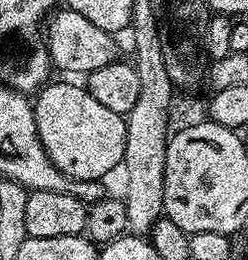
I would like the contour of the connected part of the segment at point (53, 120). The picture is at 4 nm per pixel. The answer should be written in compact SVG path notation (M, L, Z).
M70 79L58 80L62 81L51 80L43 85L32 101L40 143L50 162L64 175L77 181L102 181L105 173L122 165L126 153L126 118L92 99L81 84L73 85Z

